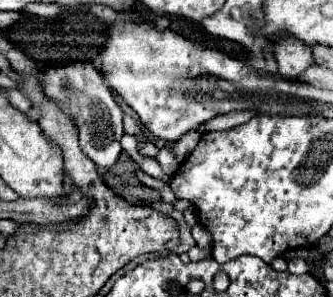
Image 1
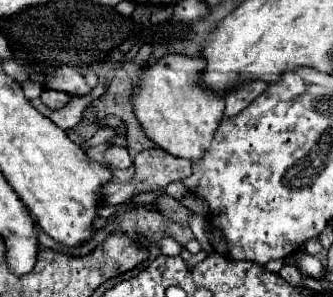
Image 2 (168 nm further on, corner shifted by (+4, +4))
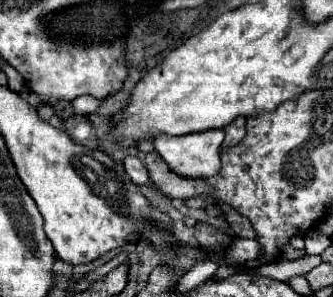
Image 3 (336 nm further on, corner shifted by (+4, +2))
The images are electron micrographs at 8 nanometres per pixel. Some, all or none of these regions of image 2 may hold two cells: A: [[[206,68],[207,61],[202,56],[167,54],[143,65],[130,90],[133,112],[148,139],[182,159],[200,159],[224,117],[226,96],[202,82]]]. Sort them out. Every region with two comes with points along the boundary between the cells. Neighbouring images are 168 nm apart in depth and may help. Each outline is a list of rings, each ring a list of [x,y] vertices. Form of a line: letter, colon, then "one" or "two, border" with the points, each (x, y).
A: one

